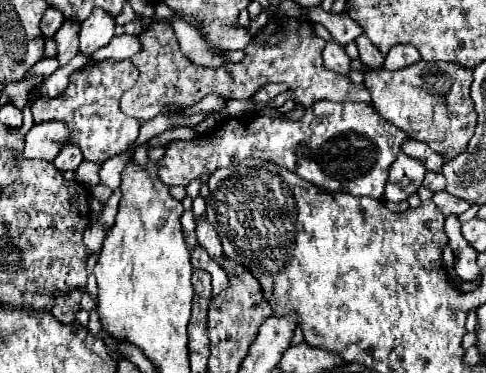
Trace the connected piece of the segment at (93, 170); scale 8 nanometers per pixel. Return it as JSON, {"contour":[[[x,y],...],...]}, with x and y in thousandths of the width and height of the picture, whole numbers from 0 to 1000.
{"contour":[[[171,432],[171,437],[163,442],[163,453],[150,458],[154,485],[163,485],[163,491],[171,491],[171,496],[179,496],[179,501],[191,501],[191,496],[204,491],[200,464],[204,464],[204,442],[200,442],[200,437],[183,437],[183,432]]]}

